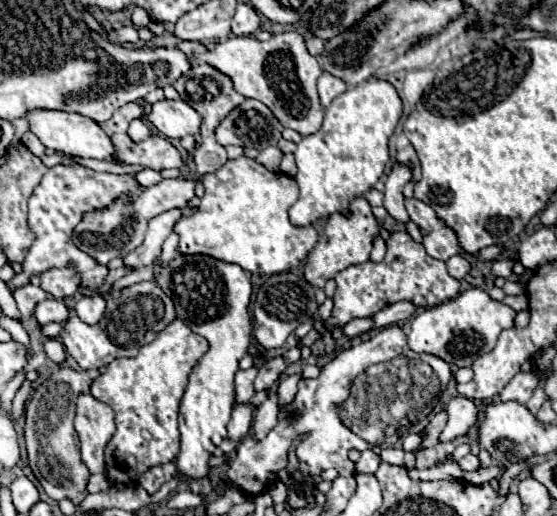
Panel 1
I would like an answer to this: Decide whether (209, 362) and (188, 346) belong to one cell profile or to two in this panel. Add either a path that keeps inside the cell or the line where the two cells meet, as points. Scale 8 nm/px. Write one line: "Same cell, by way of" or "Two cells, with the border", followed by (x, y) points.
Two cells, with the border (176, 319), (184, 322), (195, 334), (200, 334), (209, 343), (209, 349), (199, 358), (189, 376), (188, 384), (180, 403), (178, 413), (180, 436)

